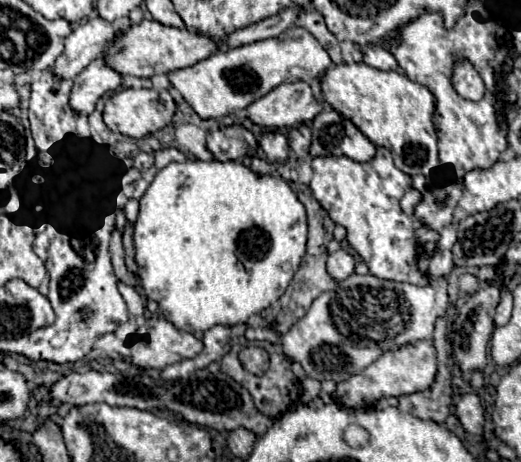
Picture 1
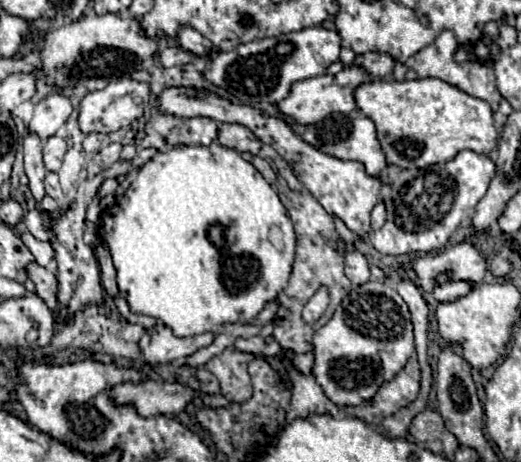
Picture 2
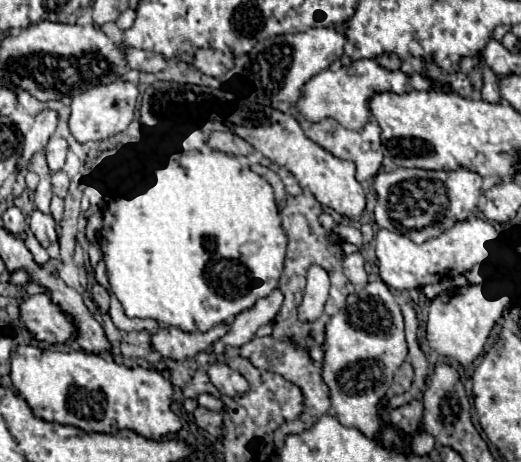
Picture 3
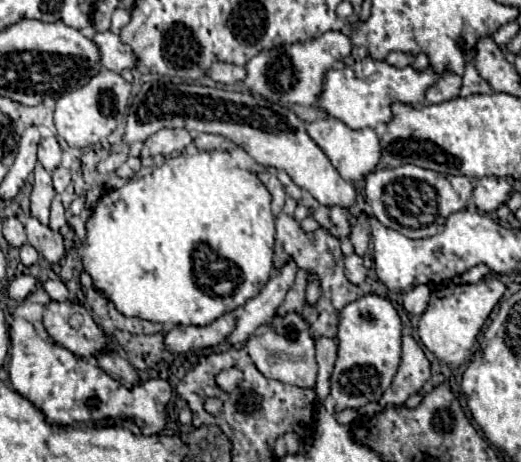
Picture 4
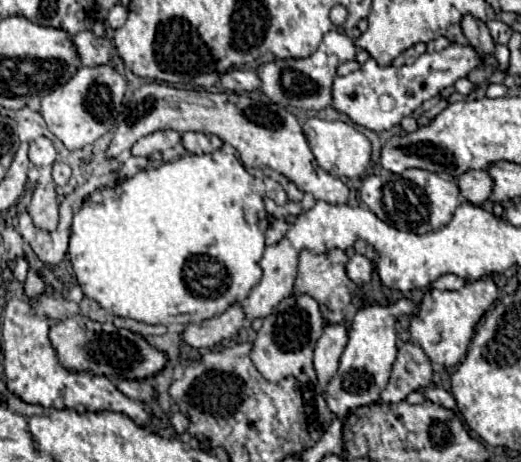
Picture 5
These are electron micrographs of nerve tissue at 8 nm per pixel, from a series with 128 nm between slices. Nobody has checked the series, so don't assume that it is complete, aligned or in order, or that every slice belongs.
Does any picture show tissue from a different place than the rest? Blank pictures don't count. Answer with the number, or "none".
none

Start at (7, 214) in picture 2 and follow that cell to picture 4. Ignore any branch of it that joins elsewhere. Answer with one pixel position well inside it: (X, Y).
(14, 230)

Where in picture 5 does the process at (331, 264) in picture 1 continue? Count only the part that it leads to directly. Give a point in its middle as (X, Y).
(359, 269)

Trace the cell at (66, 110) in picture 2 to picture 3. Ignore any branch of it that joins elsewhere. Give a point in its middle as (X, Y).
(45, 126)

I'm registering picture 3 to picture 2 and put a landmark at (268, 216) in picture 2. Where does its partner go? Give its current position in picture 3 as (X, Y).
(270, 221)

